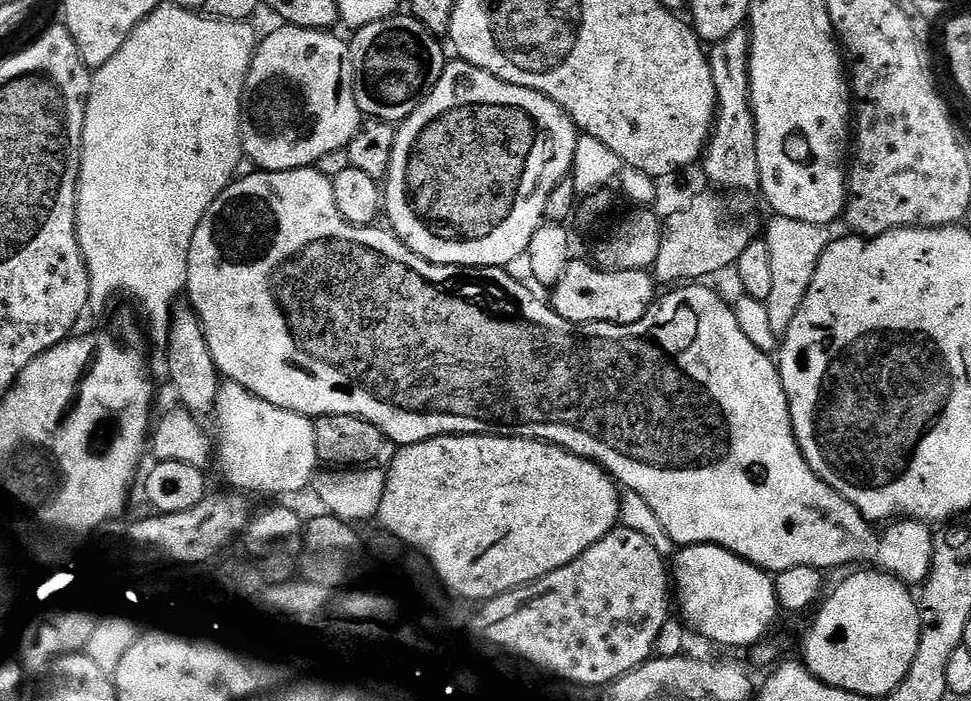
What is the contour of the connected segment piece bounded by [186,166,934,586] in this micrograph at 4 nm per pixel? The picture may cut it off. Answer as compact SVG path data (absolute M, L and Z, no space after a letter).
M316 166L310 168L295 168L285 172L266 172L263 170L252 170L249 176L241 175L233 179L218 198L214 198L214 206L206 210L206 218L198 222L198 230L194 230L194 238L190 246L190 258L188 259L188 282L186 285L186 300L200 316L200 321L206 334L206 342L210 342L210 354L214 354L214 362L218 366L221 377L227 378L235 384L241 384L243 388L249 388L256 396L261 396L264 400L271 401L272 404L278 404L283 408L290 408L295 412L301 412L304 416L313 418L327 418L329 416L361 416L363 420L370 421L374 426L378 426L381 432L389 441L392 440L396 446L406 444L417 444L426 442L435 436L450 436L453 434L463 434L466 436L478 436L487 433L489 430L499 430L504 434L514 436L527 436L533 440L546 440L550 444L557 444L559 448L565 448L567 452L573 452L575 456L585 456L587 460L595 460L605 472L611 474L628 492L636 492L654 510L658 522L664 528L669 541L676 546L687 546L690 544L717 544L719 548L725 548L733 552L735 556L741 556L744 560L749 560L751 564L756 564L763 568L765 573L775 574L790 570L790 566L814 566L821 570L828 568L840 568L843 564L856 564L852 566L875 566L893 576L899 578L903 584L909 586L923 585L927 580L930 570L932 569L932 555L934 546L932 538L933 529L927 523L920 522L916 527L916 544L888 544L884 536L879 536L875 532L875 527L870 526L869 521L864 519L859 508L856 508L842 494L838 494L828 485L821 476L814 471L806 462L806 458L800 449L800 443L796 441L796 435L792 429L792 415L788 409L788 399L786 390L780 381L780 370L777 361L769 353L758 350L750 338L742 330L742 326L736 317L736 309L731 303L727 304L718 293L712 288L707 288L704 282L688 282L683 286L673 287L671 290L659 297L648 307L647 314L638 322L633 324L607 324L606 322L594 322L593 324L575 324L566 318L562 318L547 303L544 304L531 292L529 285L522 281L516 281L508 274L504 268L463 268L457 264L431 264L426 258L414 254L402 243L397 236L391 231L383 232L380 226L365 226L362 224L350 223L344 215L338 210L338 202L334 198L334 186L331 179L324 176Z

